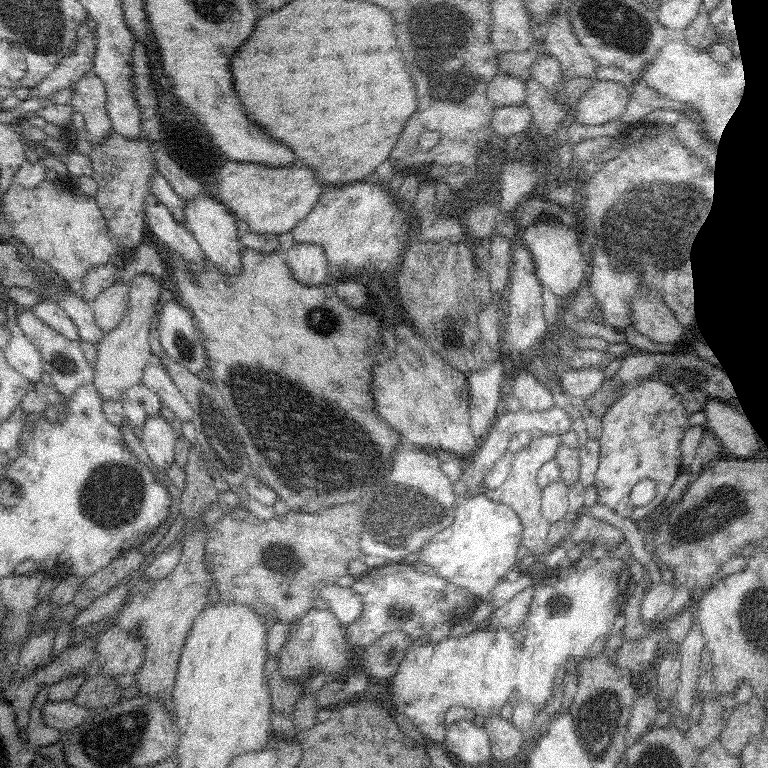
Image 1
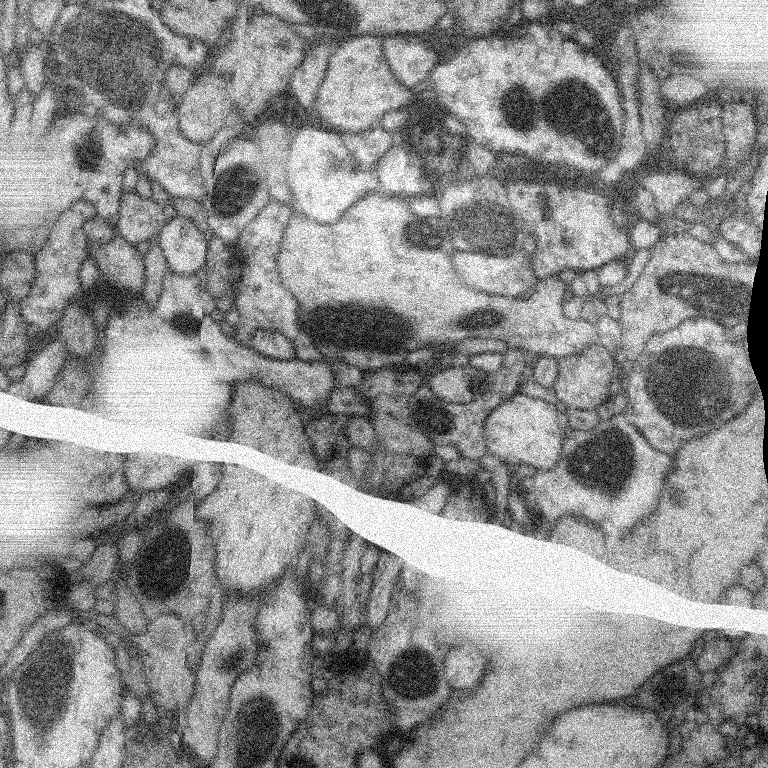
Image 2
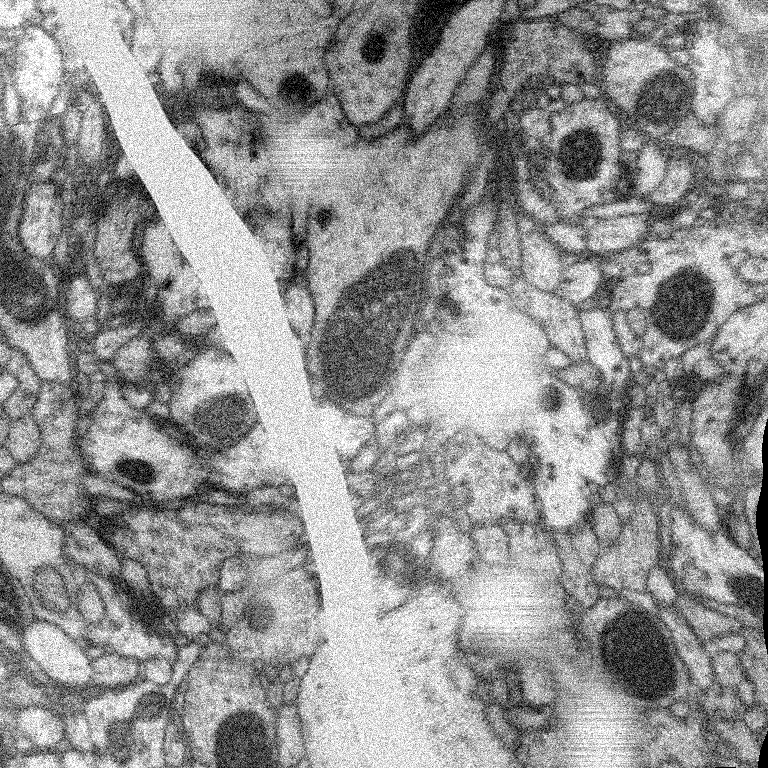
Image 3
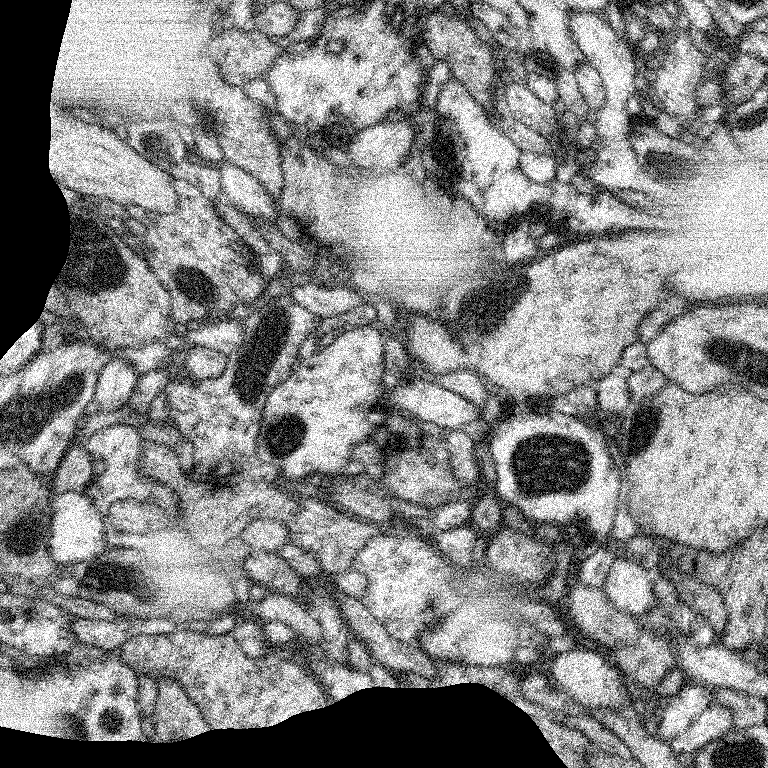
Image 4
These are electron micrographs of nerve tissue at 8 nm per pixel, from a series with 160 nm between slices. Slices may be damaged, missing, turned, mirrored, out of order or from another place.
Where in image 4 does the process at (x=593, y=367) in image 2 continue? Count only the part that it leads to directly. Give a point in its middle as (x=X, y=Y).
(x=266, y=535)

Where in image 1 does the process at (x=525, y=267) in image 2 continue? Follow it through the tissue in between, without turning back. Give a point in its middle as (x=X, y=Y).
(x=423, y=399)

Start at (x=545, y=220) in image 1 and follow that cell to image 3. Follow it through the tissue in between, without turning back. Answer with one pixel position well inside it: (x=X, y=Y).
(x=41, y=225)

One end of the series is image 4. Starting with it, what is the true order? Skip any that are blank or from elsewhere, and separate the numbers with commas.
4, 3, 1, 2

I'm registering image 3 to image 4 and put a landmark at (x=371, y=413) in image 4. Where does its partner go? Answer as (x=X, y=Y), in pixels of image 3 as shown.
(x=195, y=423)

